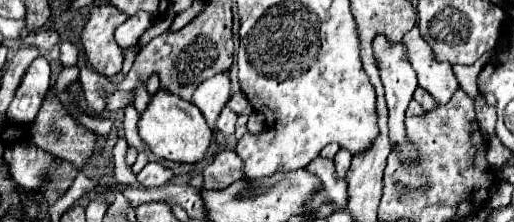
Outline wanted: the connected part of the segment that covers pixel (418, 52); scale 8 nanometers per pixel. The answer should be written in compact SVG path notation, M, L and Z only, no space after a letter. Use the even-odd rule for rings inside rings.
M417 25L405 33L401 43L405 47L407 61L419 75L419 87L433 95L437 105L445 105L459 87L449 63L441 63L433 57L433 49L427 41L421 39Z

